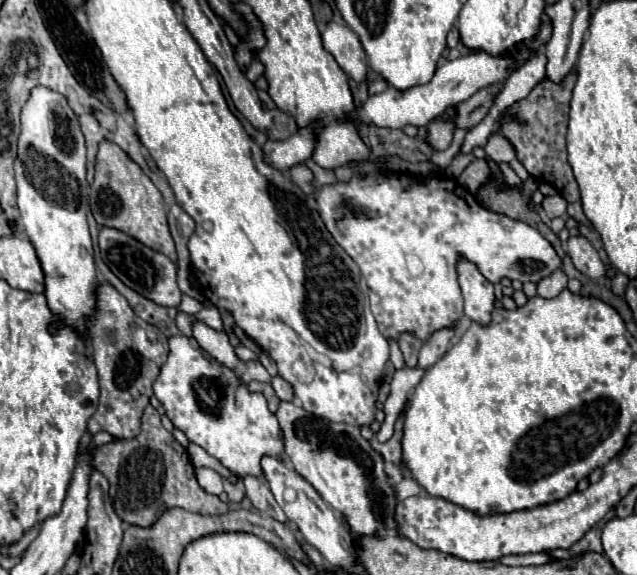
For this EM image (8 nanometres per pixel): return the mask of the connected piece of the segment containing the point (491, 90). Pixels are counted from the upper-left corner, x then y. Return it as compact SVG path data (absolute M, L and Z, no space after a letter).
M495 83L495 85L489 85L485 89L479 89L479 93L475 93L473 97L469 97L467 101L459 103L457 109L459 109L459 121L457 127L465 127L465 129L471 129L475 127L477 123L483 121L483 117L489 113L495 97L499 95L499 91L503 89L503 83Z

